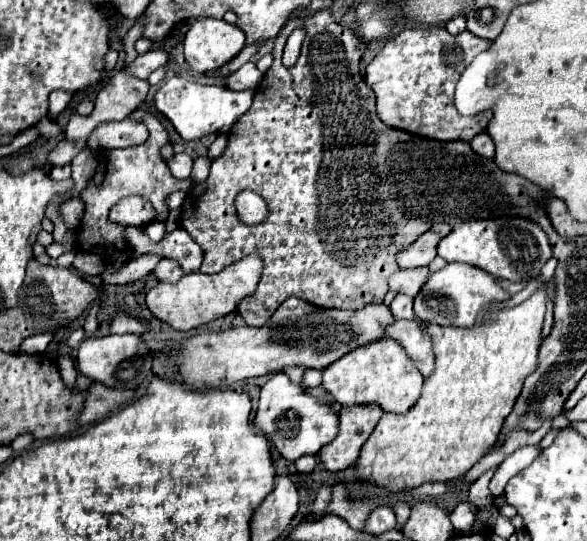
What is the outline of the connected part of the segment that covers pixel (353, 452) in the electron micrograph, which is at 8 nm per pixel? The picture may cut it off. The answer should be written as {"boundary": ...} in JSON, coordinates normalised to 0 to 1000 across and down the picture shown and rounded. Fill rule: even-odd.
{"boundary":[[[588,750],[588,754],[581,754],[581,762],[578,762],[578,773],[581,773],[578,806],[560,824],[554,824],[543,835],[543,847],[547,847],[550,861],[554,861],[554,869],[560,869],[560,872],[581,872],[581,869],[598,865],[608,854],[608,847],[612,847],[615,824],[622,821],[622,813],[639,795],[649,765],[652,762],[646,762],[642,750]]]}

